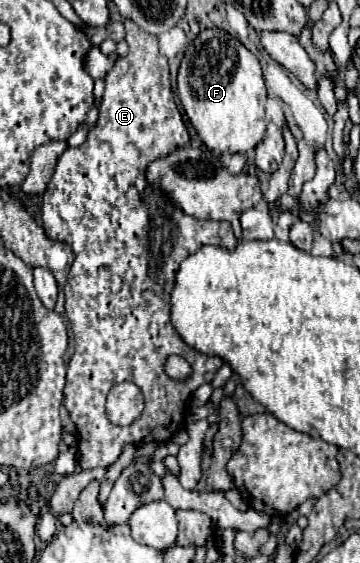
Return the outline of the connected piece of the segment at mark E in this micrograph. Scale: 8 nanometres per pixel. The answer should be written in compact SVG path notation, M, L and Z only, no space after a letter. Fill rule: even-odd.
M124 20L124 26L126 26L126 42L130 46L130 52L126 58L118 58L114 62L114 68L108 72L106 76L106 90L104 90L104 96L102 96L102 102L100 102L100 118L98 118L98 124L88 132L88 138L82 146L78 148L68 148L58 164L56 164L56 170L54 170L54 176L46 188L46 192L42 194L42 226L44 226L44 232L50 240L54 242L66 242L70 244L70 248L74 250L74 262L70 266L70 272L68 272L68 280L66 280L66 286L64 286L64 294L66 294L66 316L72 324L72 332L74 332L74 344L76 344L76 352L68 364L68 380L66 380L66 388L64 388L64 404L76 424L76 432L78 432L78 450L80 450L80 468L82 470L88 470L88 468L98 468L98 466L112 466L120 452L124 450L126 444L134 444L134 446L140 446L142 442L168 442L172 440L172 436L178 432L178 428L184 424L184 414L186 414L186 406L188 406L188 398L190 394L202 386L202 384L208 384L212 382L216 370L224 364L220 358L210 358L210 356L204 356L200 352L196 352L194 348L190 348L188 344L182 342L182 338L176 334L172 322L170 322L170 292L172 292L172 284L174 284L174 274L176 274L176 268L180 266L180 262L184 258L188 258L192 252L200 250L204 244L218 244L222 248L236 248L236 236L232 232L232 226L228 222L216 222L216 220L196 220L192 216L186 216L184 212L180 212L174 204L170 204L166 200L166 196L162 192L156 192L154 188L148 188L148 182L144 180L144 168L160 158L160 156L166 156L168 152L172 152L172 148L176 146L184 146L190 142L190 136L188 136L188 130L184 126L184 120L182 120L182 114L174 102L174 94L172 94L172 88L170 88L170 80L168 80L168 60L166 56L160 54L158 50L158 38L144 32L138 24L134 24L132 20ZM170 354L178 354L178 356L184 356L190 366L192 366L192 376L184 382L178 382L178 380L172 380L164 374L164 362ZM118 382L134 382L142 394L144 394L144 410L140 414L138 420L134 420L130 426L116 426L108 420L106 412L104 412L104 398L108 394L108 390L112 388L112 384L118 384Z

